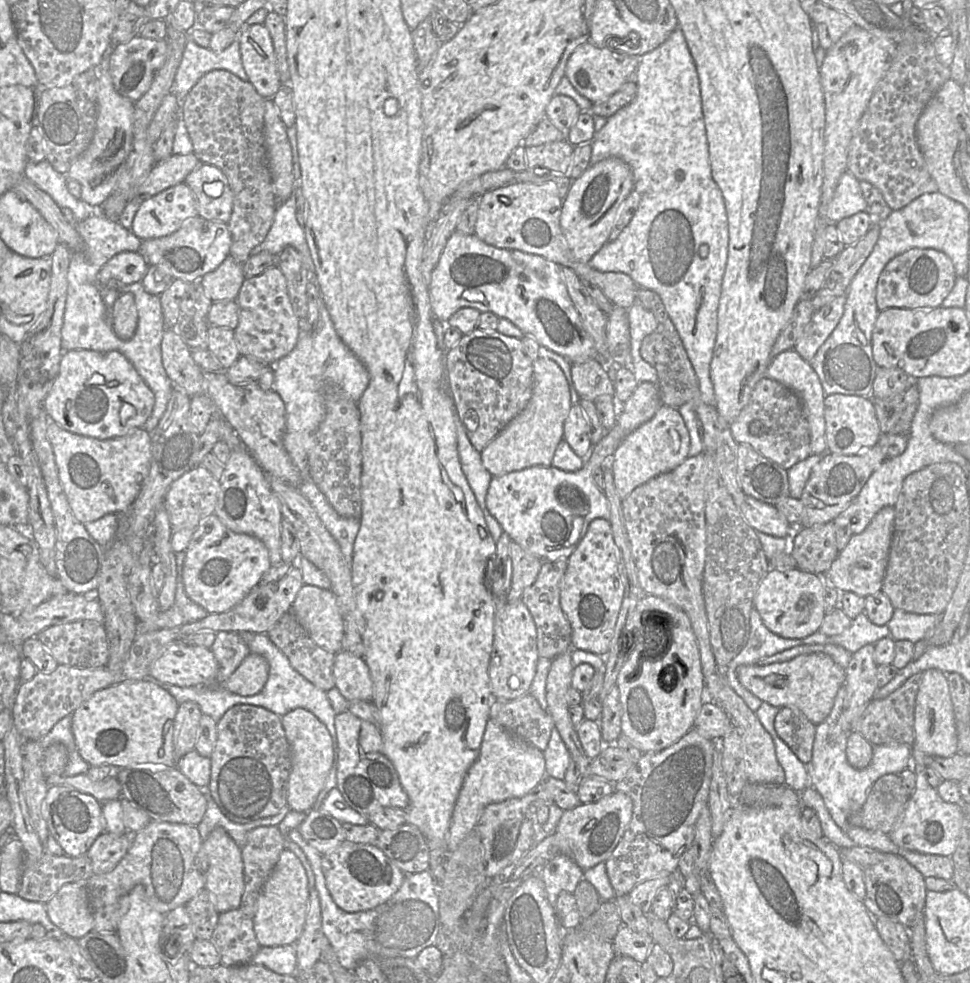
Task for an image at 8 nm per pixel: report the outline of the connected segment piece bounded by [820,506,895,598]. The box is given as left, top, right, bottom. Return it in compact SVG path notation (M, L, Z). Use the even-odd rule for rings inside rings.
M893 506L882 508L868 527L858 535L853 535L846 547L838 553L829 570L822 576L825 583L839 592L852 592L867 597L881 591L889 557L894 529L895 509Z

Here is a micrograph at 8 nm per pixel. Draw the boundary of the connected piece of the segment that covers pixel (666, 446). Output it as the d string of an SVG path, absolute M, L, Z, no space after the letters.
M662 404L655 415L629 434L617 447L610 460L617 494L623 500L636 487L669 472L689 457L690 435L677 408Z

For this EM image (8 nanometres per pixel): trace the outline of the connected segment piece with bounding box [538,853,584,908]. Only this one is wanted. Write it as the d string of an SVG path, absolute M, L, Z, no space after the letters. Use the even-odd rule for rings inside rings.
M558 853L538 872L550 905L556 906L561 892L573 893L583 877L583 870L567 855Z

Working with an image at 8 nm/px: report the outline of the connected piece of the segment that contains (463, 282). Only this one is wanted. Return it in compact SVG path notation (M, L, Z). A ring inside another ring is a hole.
M455 231L449 238L441 257L432 271L429 284L430 304L433 317L443 323L461 308L471 307L491 312L505 318L526 336L533 337L543 346L565 357L570 362L599 359L594 342L585 331L580 316L568 294L561 266L545 258L518 250L501 249L486 244L475 234L465 235Z

